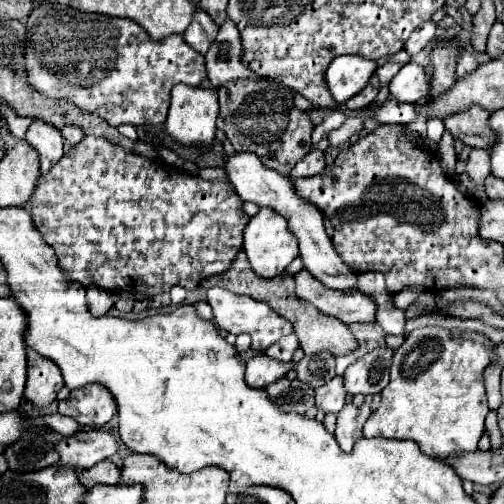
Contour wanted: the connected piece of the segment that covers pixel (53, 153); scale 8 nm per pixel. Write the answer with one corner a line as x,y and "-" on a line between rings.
36,120
28,132
26,132
26,140
36,148
36,152
40,154
40,172
48,172
60,158
62,158
62,146
64,146
64,138
60,134
60,130
52,124
46,124
42,120

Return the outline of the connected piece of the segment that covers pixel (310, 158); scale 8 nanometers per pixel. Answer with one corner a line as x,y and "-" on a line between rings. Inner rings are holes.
314,148
310,150
292,170
292,178
306,178
306,176
316,176
320,172
324,172
326,162
324,162
324,154
322,150

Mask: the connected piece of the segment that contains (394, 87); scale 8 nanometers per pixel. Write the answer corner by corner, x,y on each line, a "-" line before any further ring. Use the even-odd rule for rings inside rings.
408,62
390,82
390,94
402,102
416,104
430,92
430,78
426,78
426,68

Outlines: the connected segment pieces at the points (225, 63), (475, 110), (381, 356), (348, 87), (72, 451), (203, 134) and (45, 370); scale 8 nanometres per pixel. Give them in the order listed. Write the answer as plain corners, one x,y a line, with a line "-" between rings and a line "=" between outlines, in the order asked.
228,18
212,42
210,50
206,52
206,72
208,80
214,88
228,80
238,80
238,78
248,78
254,76
248,66
242,64
240,60
242,54
242,42
236,24
=
472,106
472,110
456,114
456,118
444,118
444,126
454,138
460,138
466,146
488,150
496,142
496,132
488,126
488,118
488,110
=
388,346
374,348
366,356
356,360
352,366
348,366
344,374
348,396
356,394
370,396
382,392
390,380
392,354
394,350
=
352,54
334,58
326,70
326,82
336,104
344,104
348,98
356,96
374,76
376,68
378,64
374,60
=
82,430
58,442
60,464
74,468
90,468
120,450
118,438
110,430
=
176,84
172,88
166,130
174,140
182,144
210,144
216,132
216,118
218,118
218,94
214,88
186,84
=
32,348
26,350
26,356
28,356
28,382
24,396
38,408
48,406
50,402
56,400
58,390
64,386
60,368
50,358
44,358

